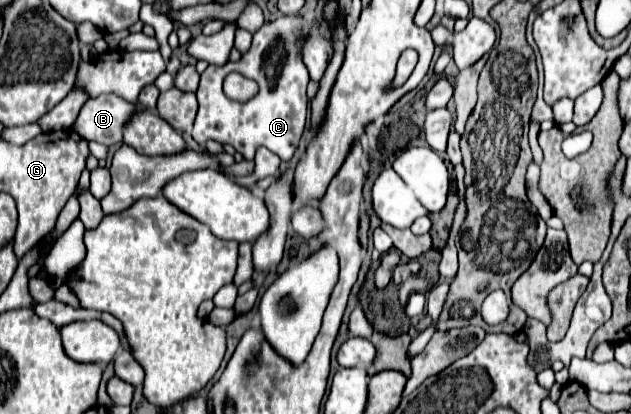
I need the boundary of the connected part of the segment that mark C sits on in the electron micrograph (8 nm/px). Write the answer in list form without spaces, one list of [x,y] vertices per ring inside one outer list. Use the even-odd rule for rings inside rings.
[[[282,16],[272,22],[266,22],[256,34],[252,48],[242,54],[240,62],[226,62],[224,66],[208,66],[202,72],[200,86],[198,86],[198,114],[194,120],[192,128],[192,138],[198,144],[206,144],[208,140],[216,140],[220,144],[232,144],[240,154],[244,154],[246,160],[252,160],[256,150],[260,146],[276,152],[282,160],[290,160],[300,144],[304,126],[306,126],[306,116],[308,116],[308,98],[306,98],[306,86],[308,86],[308,72],[304,72],[302,64],[302,44],[304,38],[310,36],[312,32],[322,32],[314,20],[306,20],[304,16]],[[230,72],[240,72],[242,76],[248,76],[258,84],[258,94],[250,98],[248,102],[234,102],[226,94],[222,94],[222,80]]]

